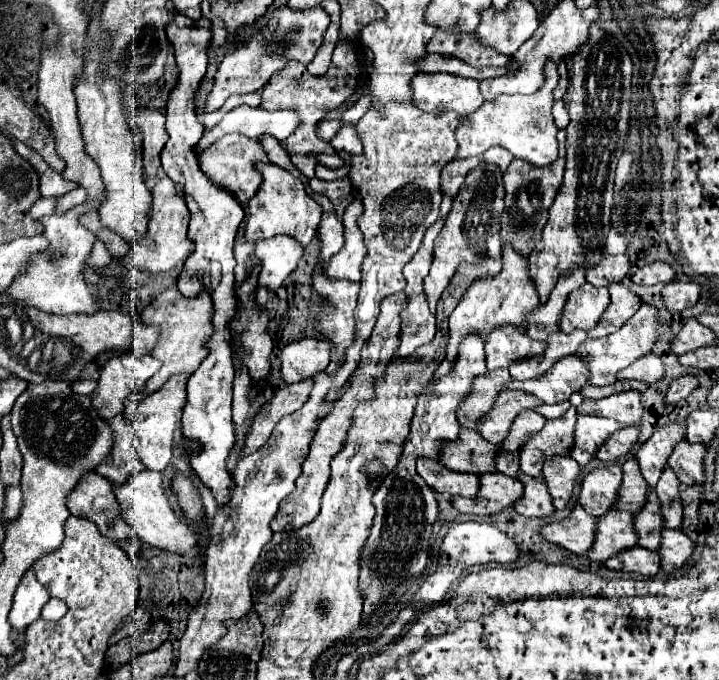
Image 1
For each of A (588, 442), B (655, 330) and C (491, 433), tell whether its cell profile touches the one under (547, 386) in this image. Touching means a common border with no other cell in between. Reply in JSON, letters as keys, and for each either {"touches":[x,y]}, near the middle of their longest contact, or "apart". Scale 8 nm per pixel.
{"A":"apart","B":{"touches":[584,364]},"C":{"touches":[526,392]}}

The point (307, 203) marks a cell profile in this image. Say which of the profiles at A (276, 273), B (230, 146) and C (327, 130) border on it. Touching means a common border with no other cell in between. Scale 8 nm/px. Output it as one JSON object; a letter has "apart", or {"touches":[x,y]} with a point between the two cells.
{"A":{"touches":[283,235]},"B":{"touches":[262,179]},"C":"apart"}

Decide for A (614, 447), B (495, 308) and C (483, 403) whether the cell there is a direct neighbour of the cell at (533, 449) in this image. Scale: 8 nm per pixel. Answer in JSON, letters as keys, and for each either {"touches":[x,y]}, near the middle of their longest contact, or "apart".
{"A":"apart","B":"apart","C":"apart"}

